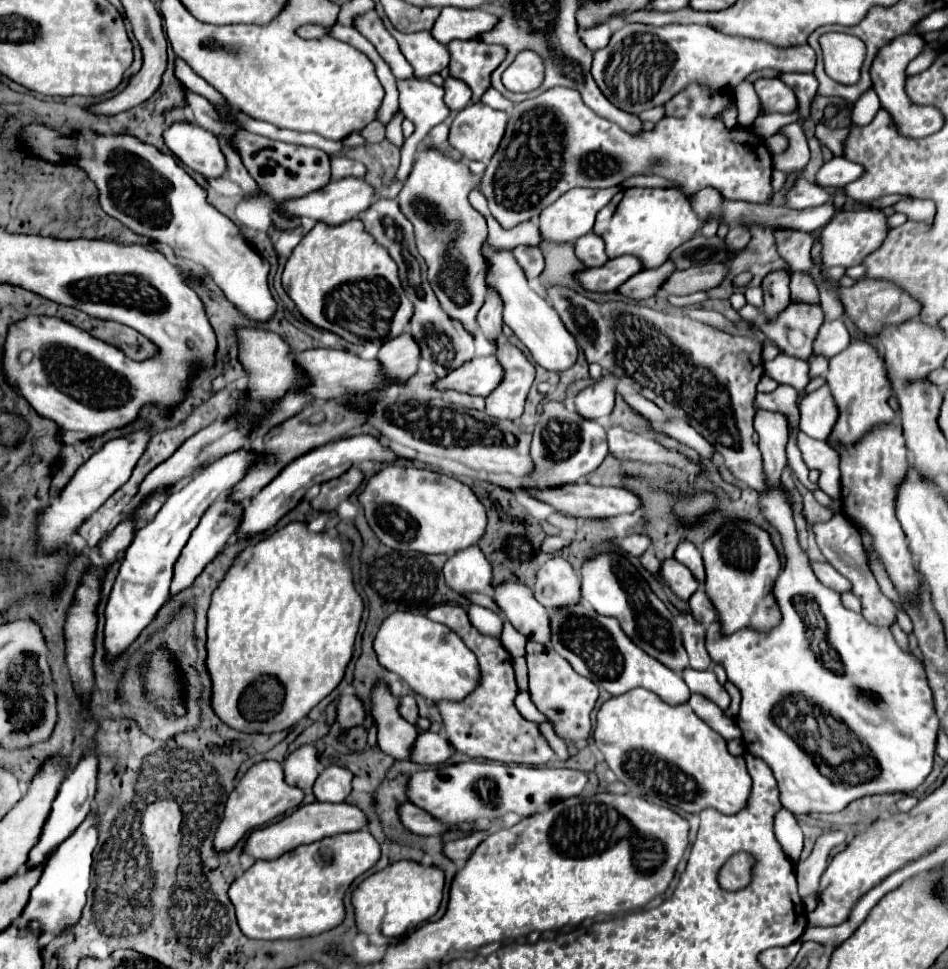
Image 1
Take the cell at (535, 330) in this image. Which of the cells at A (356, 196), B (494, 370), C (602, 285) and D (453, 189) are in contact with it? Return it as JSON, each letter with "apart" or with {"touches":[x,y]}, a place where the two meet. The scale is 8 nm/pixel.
{"A":"apart","B":"apart","C":"apart","D":{"touches":[488,264]}}

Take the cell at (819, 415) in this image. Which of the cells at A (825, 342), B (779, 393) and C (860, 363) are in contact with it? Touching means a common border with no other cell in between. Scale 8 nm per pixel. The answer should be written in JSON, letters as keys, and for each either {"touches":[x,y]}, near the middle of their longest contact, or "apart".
{"A":"apart","B":{"touches":[799,417]},"C":{"touches":[837,407]}}

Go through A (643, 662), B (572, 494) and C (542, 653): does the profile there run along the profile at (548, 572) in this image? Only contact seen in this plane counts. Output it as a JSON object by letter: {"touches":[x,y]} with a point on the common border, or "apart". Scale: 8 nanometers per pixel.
{"A":{"touches":[565,607]},"B":"apart","C":"apart"}

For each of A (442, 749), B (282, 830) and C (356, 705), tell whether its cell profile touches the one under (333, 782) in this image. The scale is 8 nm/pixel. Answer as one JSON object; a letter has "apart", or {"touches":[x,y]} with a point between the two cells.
{"A":"apart","B":{"touches":[329,802]},"C":"apart"}

